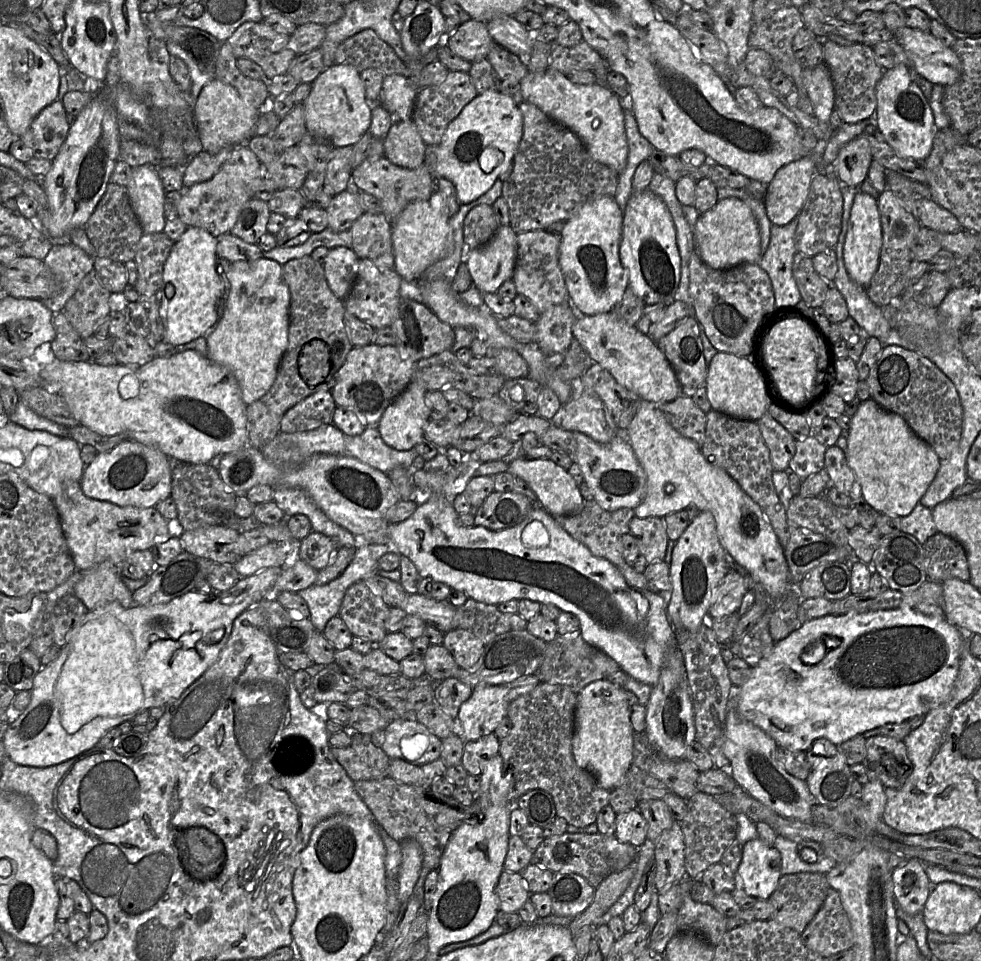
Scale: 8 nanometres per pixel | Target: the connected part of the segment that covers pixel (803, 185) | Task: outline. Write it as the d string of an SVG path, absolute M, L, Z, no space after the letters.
M809 154L790 162L775 173L772 181L767 184L763 199L766 215L772 224L786 225L800 214L807 199L812 178L817 174L816 166L817 156Z

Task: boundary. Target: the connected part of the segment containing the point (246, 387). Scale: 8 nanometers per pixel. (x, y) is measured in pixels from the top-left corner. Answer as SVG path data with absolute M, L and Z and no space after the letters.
M263 257L254 262L231 263L228 279L230 292L222 317L207 338L207 357L232 372L239 383L243 402L250 405L264 396L271 388L287 349L290 291L283 278L282 265Z

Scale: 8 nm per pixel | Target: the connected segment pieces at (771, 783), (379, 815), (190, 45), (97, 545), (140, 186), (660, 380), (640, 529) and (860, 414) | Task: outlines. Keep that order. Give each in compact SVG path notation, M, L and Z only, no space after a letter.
M733 685L733 696L727 708L723 752L730 762L730 775L737 785L778 815L801 822L812 821L812 807L816 800L806 781L786 772L777 759L778 744L760 727L746 720L737 710L740 687Z
M389 776L376 780L357 781L354 783L354 788L370 809L378 827L400 843L407 839L418 842L423 852L422 868L438 869L441 856L452 833L437 827L424 811L422 789L429 788L404 784Z
M155 12L142 13L142 17L151 36L176 43L202 72L215 74L220 42L214 36L195 27L160 21Z
M66 481L62 492L53 502L60 516L76 571L87 571L104 561L121 565L132 552L150 549L154 544L173 537L168 534L168 520L155 507L118 506L89 498L83 493L79 481Z
M151 165L133 168L127 189L131 206L144 234L163 232L166 223L166 191L156 168Z
M611 311L595 315L579 312L572 334L593 362L607 369L615 380L640 399L662 404L681 396L676 374L656 342L635 326L629 326Z
M634 516L630 522L630 532L637 541L639 553L647 563L663 561L669 538L663 518Z
M874 399L860 403L851 418L846 459L856 475L862 496L881 514L905 517L920 503L935 478L940 459L900 415L882 408Z

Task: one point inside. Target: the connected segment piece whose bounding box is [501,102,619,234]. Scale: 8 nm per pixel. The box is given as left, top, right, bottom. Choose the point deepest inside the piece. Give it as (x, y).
(553, 176)

